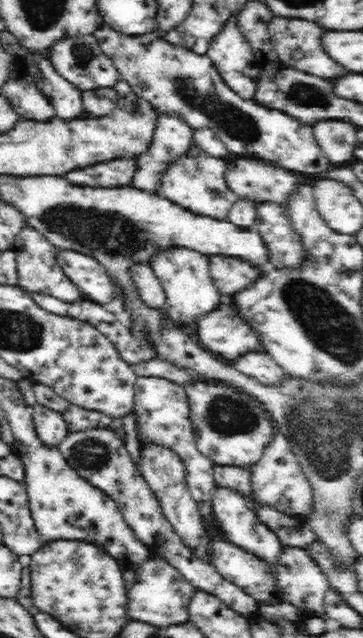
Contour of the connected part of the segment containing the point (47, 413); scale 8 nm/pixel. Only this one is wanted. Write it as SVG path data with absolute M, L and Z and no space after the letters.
M39 403L32 409L33 421L39 438L48 446L59 446L70 432L62 412L42 406Z

